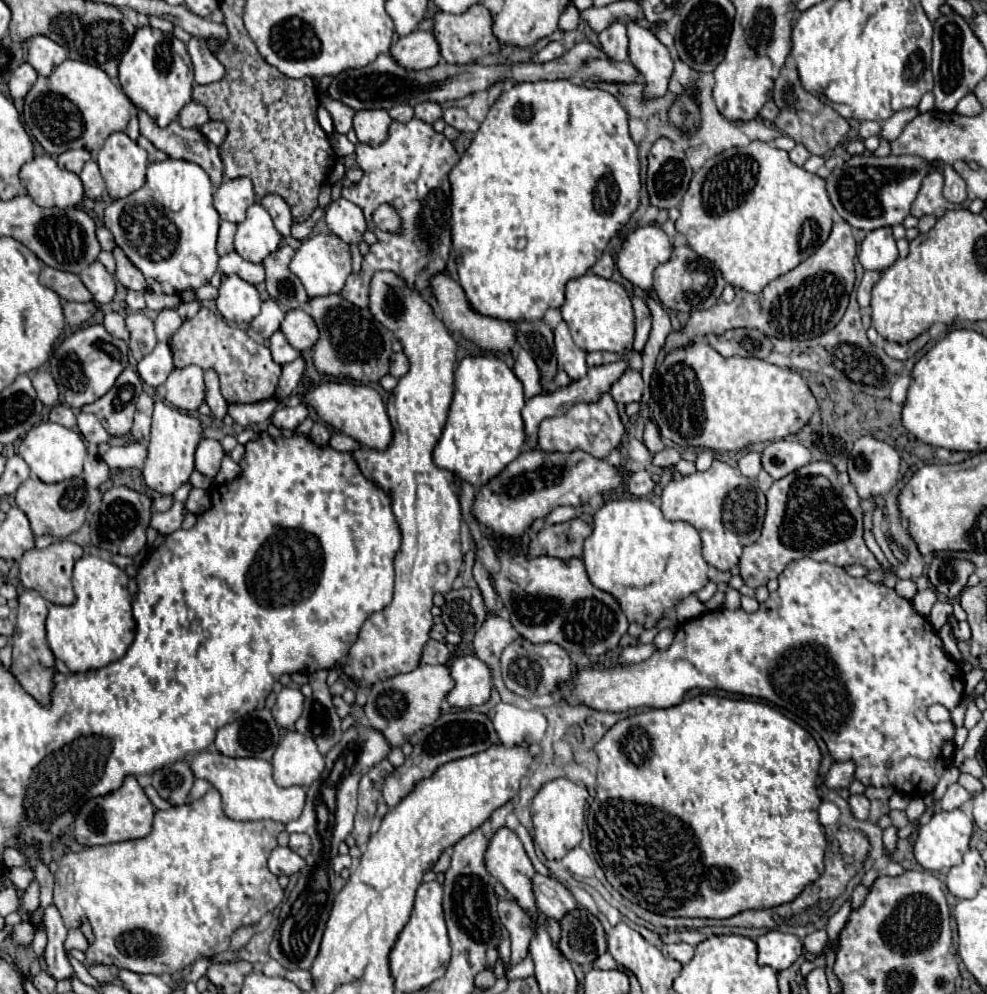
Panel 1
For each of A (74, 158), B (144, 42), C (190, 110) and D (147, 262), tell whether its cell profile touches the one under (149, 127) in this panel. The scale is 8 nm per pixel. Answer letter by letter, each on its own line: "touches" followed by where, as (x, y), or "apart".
A: apart
B: touches (155, 119)
C: touches (185, 126)
D: touches (197, 165)

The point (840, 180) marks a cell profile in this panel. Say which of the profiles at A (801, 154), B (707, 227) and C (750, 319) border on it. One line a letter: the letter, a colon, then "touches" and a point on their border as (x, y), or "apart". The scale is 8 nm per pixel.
A: apart
B: touches (829, 197)
C: touches (847, 222)

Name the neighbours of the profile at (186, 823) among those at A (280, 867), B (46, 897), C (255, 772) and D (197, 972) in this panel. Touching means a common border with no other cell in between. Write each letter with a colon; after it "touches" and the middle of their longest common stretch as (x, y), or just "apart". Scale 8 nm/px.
A: touches (267, 862)
B: touches (53, 887)
C: touches (240, 819)
D: touches (199, 958)

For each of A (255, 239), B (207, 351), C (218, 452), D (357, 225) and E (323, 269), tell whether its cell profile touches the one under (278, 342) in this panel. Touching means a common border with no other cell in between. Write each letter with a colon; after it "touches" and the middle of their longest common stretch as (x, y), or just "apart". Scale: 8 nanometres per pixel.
A: apart
B: touches (271, 355)
C: apart
D: apart
E: apart

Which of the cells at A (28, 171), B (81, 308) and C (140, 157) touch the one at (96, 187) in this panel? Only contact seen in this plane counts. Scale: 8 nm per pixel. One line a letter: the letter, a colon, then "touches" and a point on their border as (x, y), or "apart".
A: touches (82, 185)
B: apart
C: touches (101, 175)

